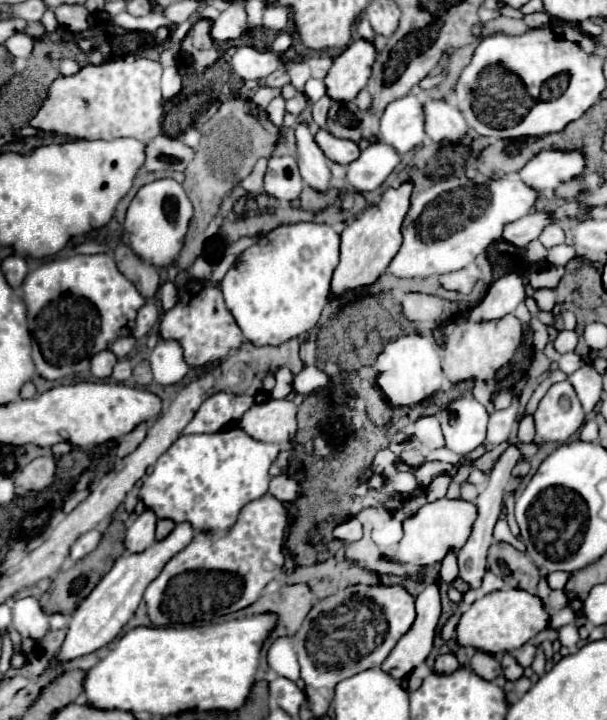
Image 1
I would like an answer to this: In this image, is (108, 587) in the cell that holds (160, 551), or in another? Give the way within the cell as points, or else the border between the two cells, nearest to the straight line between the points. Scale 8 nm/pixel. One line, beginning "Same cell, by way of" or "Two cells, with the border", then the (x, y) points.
Same cell, by way of (112, 590)

